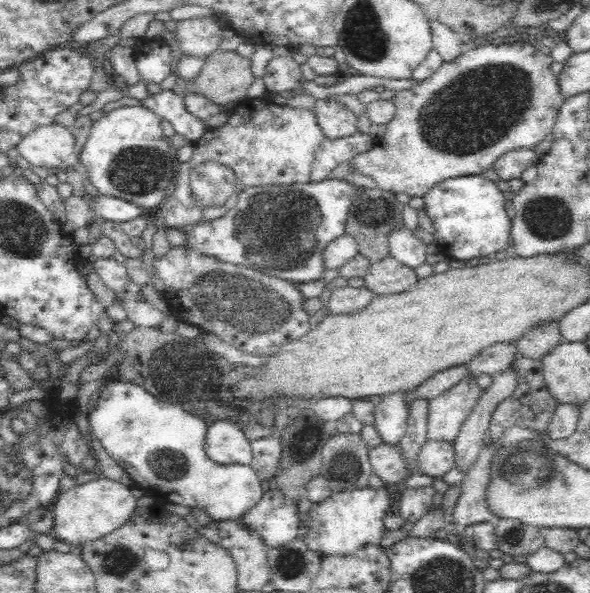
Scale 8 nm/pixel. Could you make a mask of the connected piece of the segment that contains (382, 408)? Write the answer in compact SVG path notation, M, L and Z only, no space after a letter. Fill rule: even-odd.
M404 393L387 394L376 406L373 425L385 444L398 444L408 427L409 406Z

